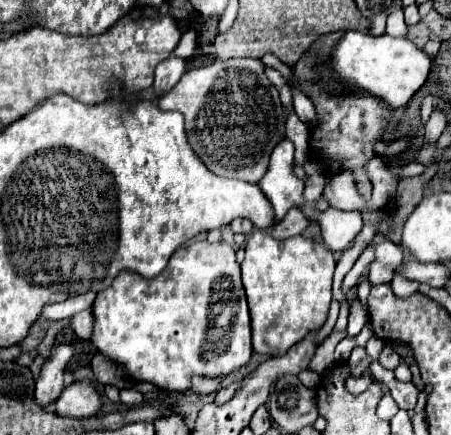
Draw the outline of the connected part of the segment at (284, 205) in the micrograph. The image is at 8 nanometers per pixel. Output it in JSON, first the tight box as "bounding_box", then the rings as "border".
{"bounding_box":[259,139,305,221],"border":[[[283,139],[271,153],[271,165],[265,177],[259,181],[261,191],[271,201],[275,219],[281,221],[291,207],[299,207],[303,203],[303,187],[305,183],[295,177],[293,161],[295,145],[289,139]]]}

